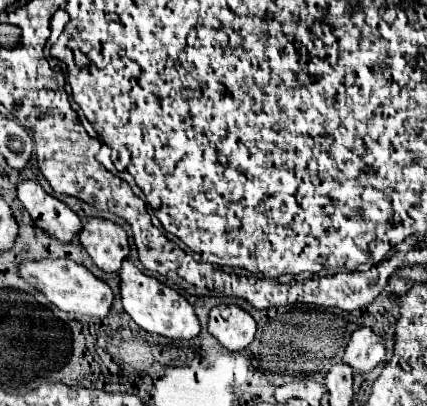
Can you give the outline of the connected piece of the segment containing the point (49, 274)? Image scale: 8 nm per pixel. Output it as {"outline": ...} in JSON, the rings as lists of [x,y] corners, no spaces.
{"outline":[[[43,259],[43,261],[23,261],[19,265],[19,275],[35,285],[41,293],[47,295],[51,303],[55,303],[61,311],[67,313],[81,313],[97,319],[105,319],[113,305],[113,291],[111,287],[97,279],[85,265],[79,265],[71,259]]]}

